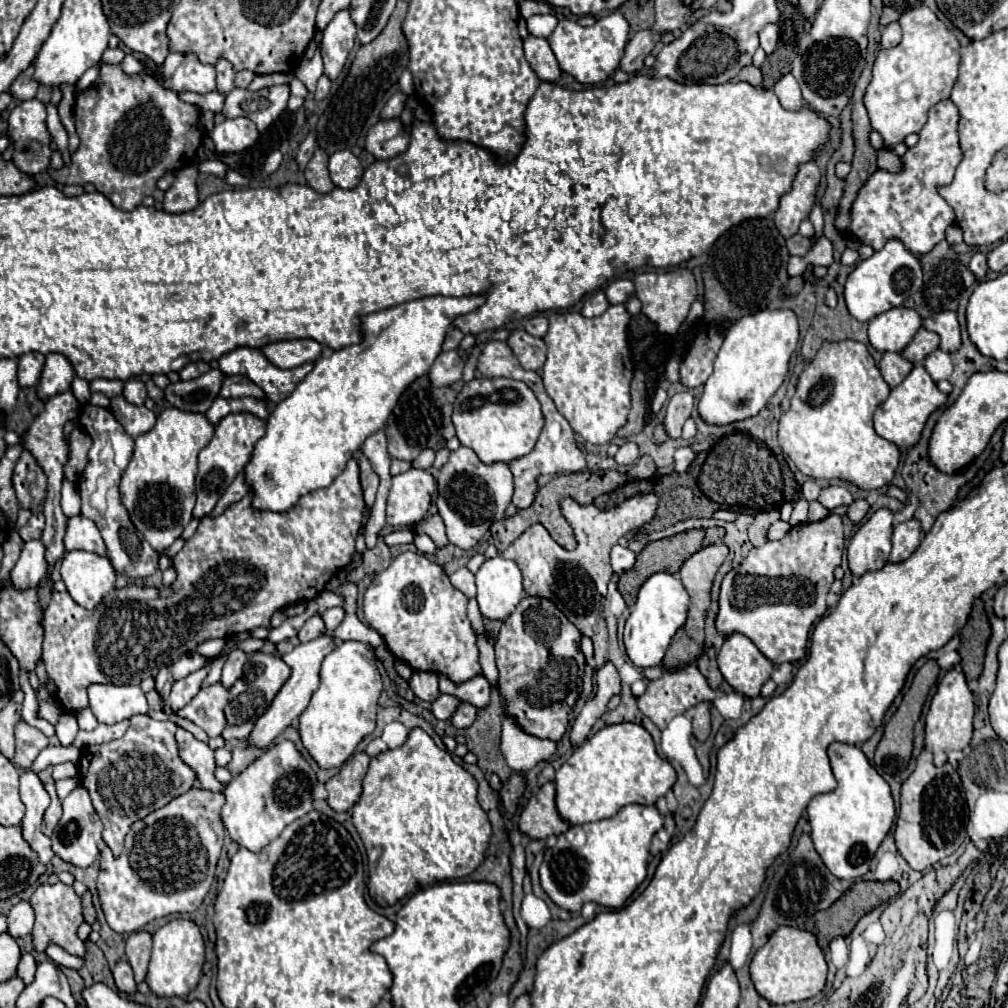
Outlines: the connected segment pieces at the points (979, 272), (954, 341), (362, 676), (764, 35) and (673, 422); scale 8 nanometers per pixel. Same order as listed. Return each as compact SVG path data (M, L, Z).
M974 254L972 256L972 260L970 260L970 264L968 264L968 268L970 268L970 272L976 276L976 280L982 280L984 276L986 276L986 272L988 272L988 266L986 266L986 256L984 254Z
M940 312L932 318L926 318L922 322L922 326L940 336L940 350L942 352L956 352L962 346L956 312Z
M340 642L322 662L320 686L312 694L308 708L300 714L300 740L320 768L342 766L360 744L376 728L378 698L383 681L374 664L374 654L368 644Z
M768 24L760 32L760 46L764 48L766 54L772 54L779 45L779 31L774 24Z
M678 392L670 398L668 408L666 408L666 432L670 438L680 438L680 430L686 418L690 418L694 408L694 398L690 392Z

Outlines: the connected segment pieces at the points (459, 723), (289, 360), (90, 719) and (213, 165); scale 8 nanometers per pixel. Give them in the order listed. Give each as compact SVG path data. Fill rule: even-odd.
M460 702L458 708L456 708L456 712L452 714L450 722L452 722L456 728L460 728L460 730L462 730L462 728L468 728L468 726L474 722L476 712L478 712L476 706L472 706L472 704L468 704L468 702Z
M310 338L282 340L282 342L272 342L264 346L262 352L278 368L296 368L306 362L314 362L322 352L322 344Z
M86 708L86 710L82 710L80 714L76 714L76 720L78 720L78 726L82 728L82 730L94 730L96 726L98 726L98 720L94 718L94 714L92 714L92 710L90 708Z
M208 160L208 162L202 162L202 164L200 164L200 172L212 174L212 176L216 176L216 178L224 178L226 172L228 172L228 166L220 160Z

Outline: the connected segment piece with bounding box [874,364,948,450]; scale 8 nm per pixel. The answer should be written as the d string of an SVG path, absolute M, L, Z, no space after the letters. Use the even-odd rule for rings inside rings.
M918 364L912 368L912 372L906 376L906 380L900 386L890 390L888 400L878 406L878 410L874 414L874 430L878 436L894 442L898 448L902 448L902 450L910 448L920 440L922 428L924 428L926 420L930 418L930 414L934 410L938 410L940 406L944 406L946 400L948 400L948 396L938 390L934 380L926 372L926 368Z

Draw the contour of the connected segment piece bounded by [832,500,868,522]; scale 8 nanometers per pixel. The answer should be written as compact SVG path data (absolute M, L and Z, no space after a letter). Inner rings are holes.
M854 500L848 508L840 508L840 510L832 510L832 512L848 514L852 522L860 522L866 516L866 512L868 512L868 502L866 500Z

